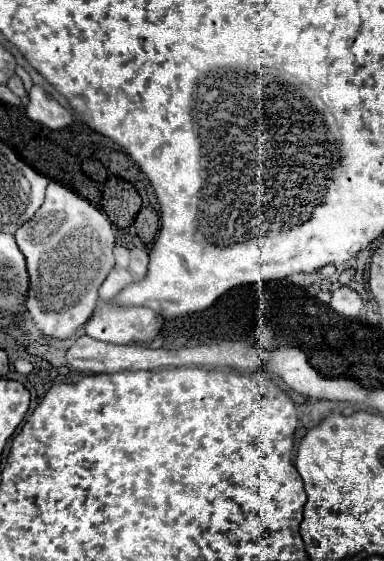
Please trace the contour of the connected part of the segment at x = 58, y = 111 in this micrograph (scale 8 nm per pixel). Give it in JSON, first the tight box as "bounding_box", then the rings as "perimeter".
{"bounding_box":[26,85,72,131],"perimeter":[[[34,85],[30,89],[26,117],[52,131],[60,131],[72,123],[72,113],[68,109],[64,109],[56,99],[46,95],[44,89],[38,85]]]}

